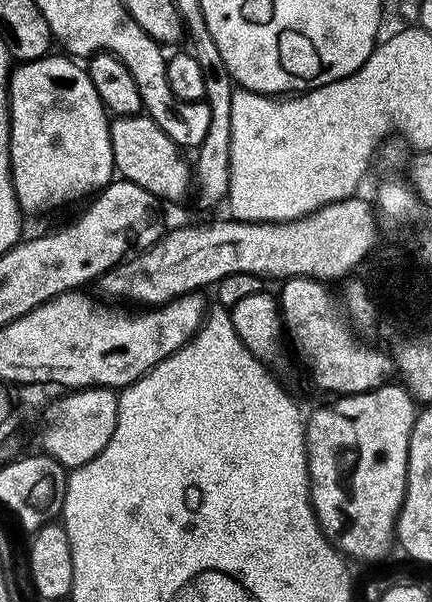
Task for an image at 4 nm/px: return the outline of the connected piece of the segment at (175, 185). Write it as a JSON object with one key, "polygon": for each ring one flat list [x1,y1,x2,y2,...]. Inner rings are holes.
{"polygon":[[146,113,125,114,110,119,113,160,120,179,145,188,160,200,179,202,193,190,193,166,179,145]]}

